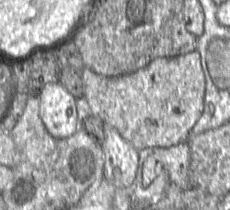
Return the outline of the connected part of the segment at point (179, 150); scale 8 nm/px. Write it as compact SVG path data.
M182 142L169 148L149 147L139 150L138 167L148 155L153 155L168 173L169 183L176 184L182 191L192 188L188 170L190 164L190 149L187 142Z

